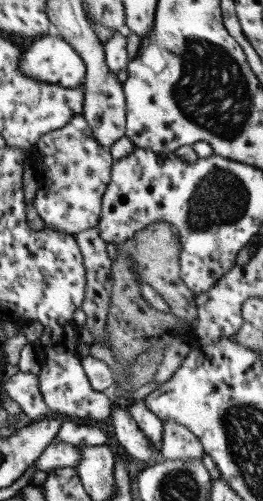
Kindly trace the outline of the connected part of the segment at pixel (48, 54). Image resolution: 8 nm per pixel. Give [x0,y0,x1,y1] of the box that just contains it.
[19,35,86,88]

